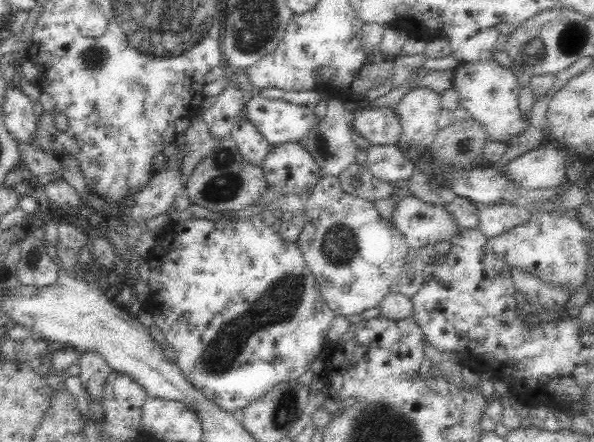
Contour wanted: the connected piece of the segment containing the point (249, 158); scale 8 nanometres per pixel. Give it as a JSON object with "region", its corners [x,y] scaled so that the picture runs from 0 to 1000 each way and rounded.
{"region":[[[404,258],[387,303],[401,328],[411,364],[428,378],[443,380],[443,367],[455,339],[455,324]]]}

